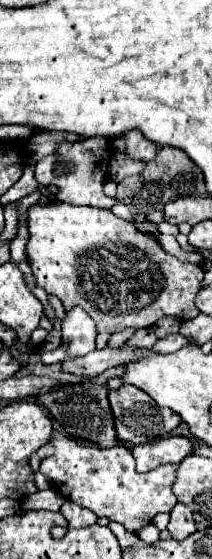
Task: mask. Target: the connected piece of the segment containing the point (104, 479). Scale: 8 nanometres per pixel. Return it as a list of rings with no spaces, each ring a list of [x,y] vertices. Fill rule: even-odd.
[[[62,434],[52,436],[48,444],[54,446],[54,454],[40,462],[40,472],[50,478],[52,486],[64,498],[92,510],[96,516],[106,516],[108,520],[122,524],[128,532],[138,532],[148,526],[158,512],[170,512],[178,502],[170,490],[178,464],[164,464],[152,472],[140,474],[136,472],[132,452],[124,444],[100,448]]]

